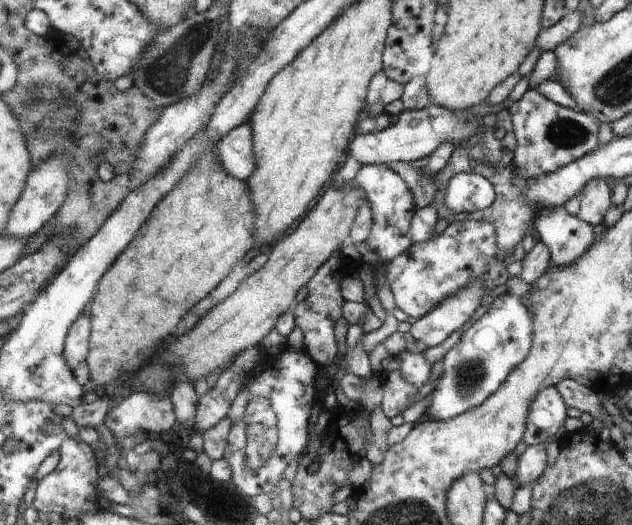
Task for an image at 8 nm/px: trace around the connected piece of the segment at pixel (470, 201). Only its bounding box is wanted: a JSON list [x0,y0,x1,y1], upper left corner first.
[444,172,495,213]

